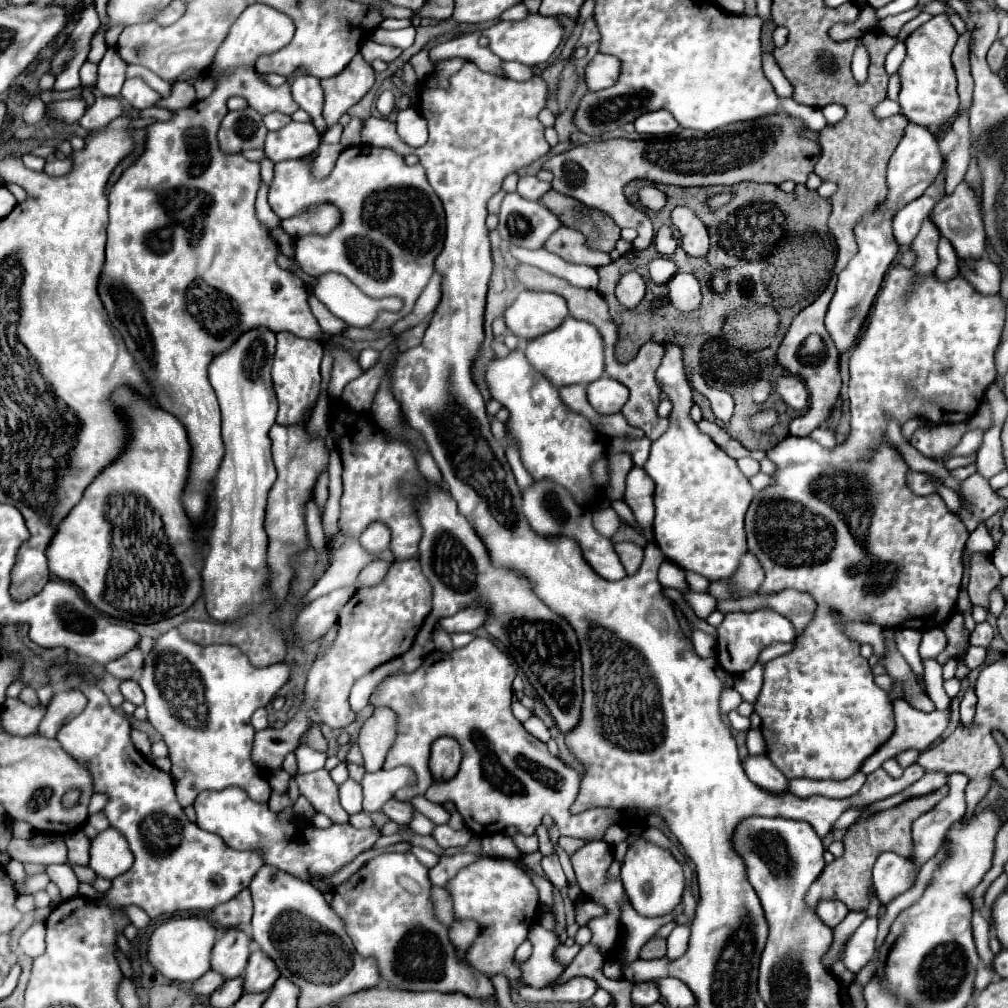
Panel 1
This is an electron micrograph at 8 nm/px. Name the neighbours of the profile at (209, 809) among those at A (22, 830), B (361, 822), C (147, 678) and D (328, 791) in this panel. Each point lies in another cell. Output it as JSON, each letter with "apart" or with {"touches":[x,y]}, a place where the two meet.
{"A":"apart","B":{"touches":[361,828]},"C":{"touches":[226,788]},"D":{"touches":[340,824]}}

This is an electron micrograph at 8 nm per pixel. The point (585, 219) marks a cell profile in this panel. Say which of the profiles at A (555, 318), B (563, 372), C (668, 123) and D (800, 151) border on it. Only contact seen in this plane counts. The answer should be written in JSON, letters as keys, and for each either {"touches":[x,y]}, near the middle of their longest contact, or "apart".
{"A":"apart","B":"apart","C":"apart","D":{"touches":[588,206]}}

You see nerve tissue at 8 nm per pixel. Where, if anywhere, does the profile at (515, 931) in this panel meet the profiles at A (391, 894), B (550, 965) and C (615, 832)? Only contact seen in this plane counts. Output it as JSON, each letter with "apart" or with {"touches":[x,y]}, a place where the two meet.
{"A":{"touches":[477,970]},"B":{"touches":[529,929]},"C":"apart"}

